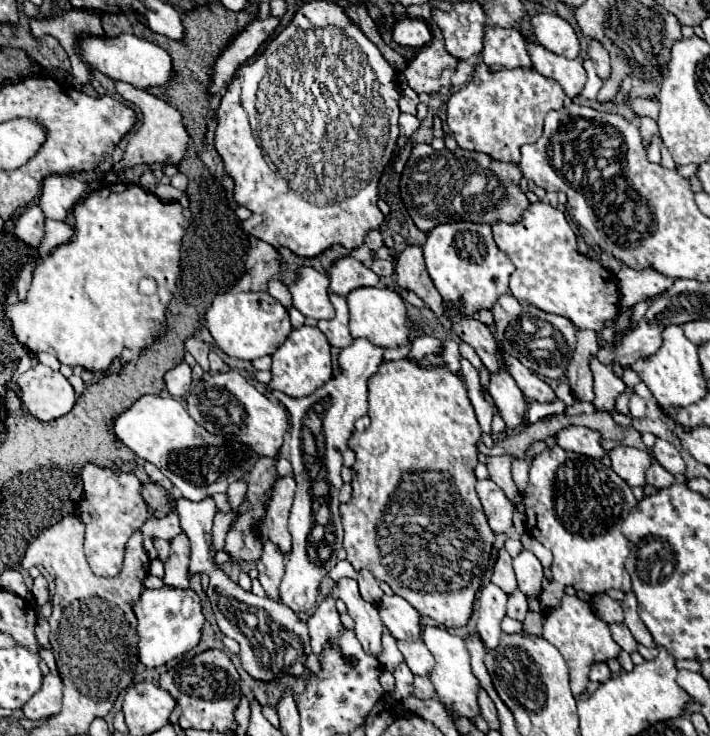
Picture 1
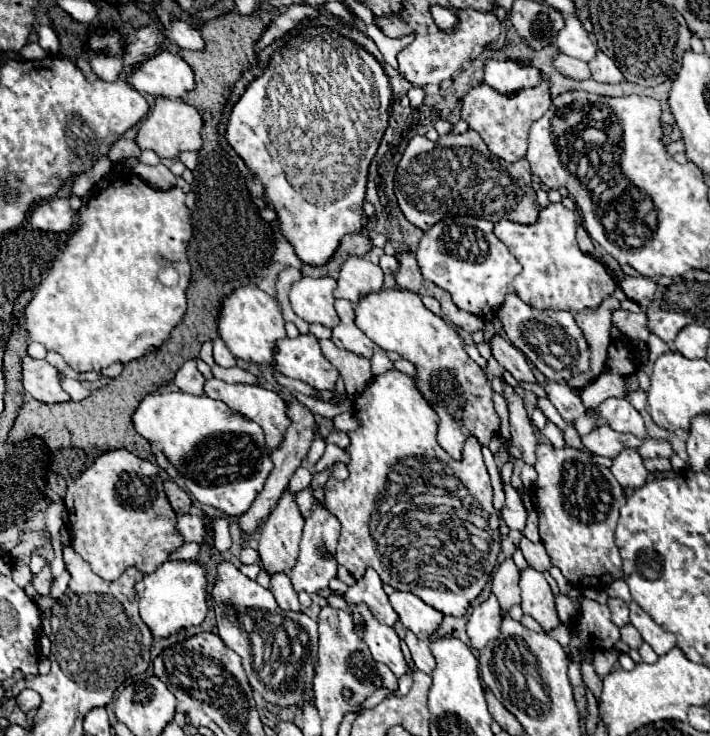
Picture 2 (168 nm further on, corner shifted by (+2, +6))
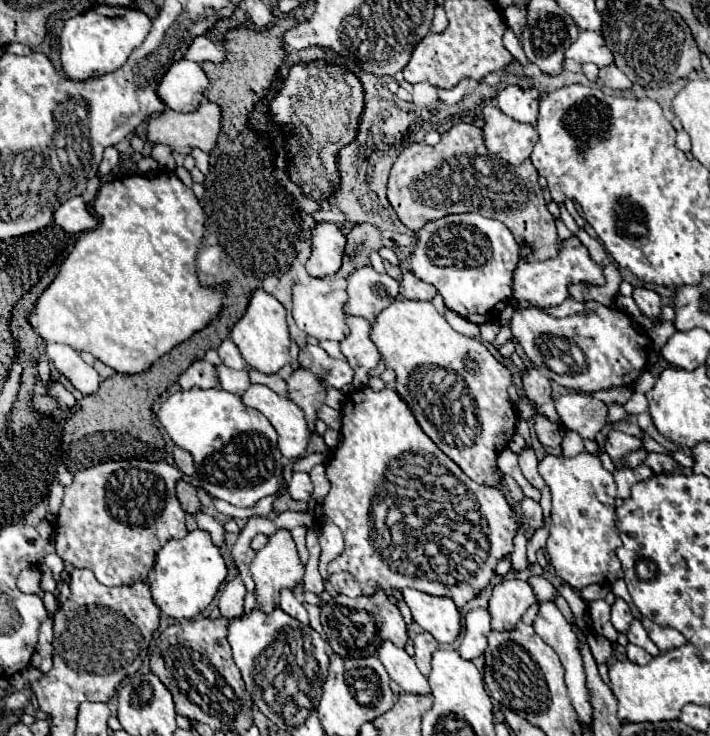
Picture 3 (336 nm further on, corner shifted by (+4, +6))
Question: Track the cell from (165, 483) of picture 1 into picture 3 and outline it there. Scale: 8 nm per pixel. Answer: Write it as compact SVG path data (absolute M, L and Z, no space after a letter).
M175 449L173 451L173 459L175 459L175 465L177 469L187 475L187 477L193 477L195 475L195 467L193 467L193 461L191 461L191 455L189 453L183 453L183 449Z

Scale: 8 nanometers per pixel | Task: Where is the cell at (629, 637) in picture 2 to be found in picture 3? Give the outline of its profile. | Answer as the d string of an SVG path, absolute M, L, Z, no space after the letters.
M637 619L631 623L631 627L629 627L629 631L627 631L627 639L629 639L629 643L643 647L647 653L651 653L651 655L659 655L659 649L657 649L655 643L647 637L647 631L643 629L643 625L639 625Z

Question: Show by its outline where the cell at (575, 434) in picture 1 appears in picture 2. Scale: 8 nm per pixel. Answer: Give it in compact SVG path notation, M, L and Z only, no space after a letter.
M599 427L599 429L593 429L589 435L581 437L583 439L583 445L587 451L595 453L595 455L603 455L603 457L617 457L623 449L631 447L631 449L637 449L643 441L637 439L635 435L631 433L617 433L613 431L611 427Z

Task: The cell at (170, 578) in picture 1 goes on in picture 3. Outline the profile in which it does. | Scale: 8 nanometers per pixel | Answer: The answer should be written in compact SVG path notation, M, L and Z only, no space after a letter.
M195 513L195 523L197 523L199 529L203 529L203 531L207 531L211 535L211 541L215 545L223 545L223 531L225 529L211 515L207 515L207 513Z

